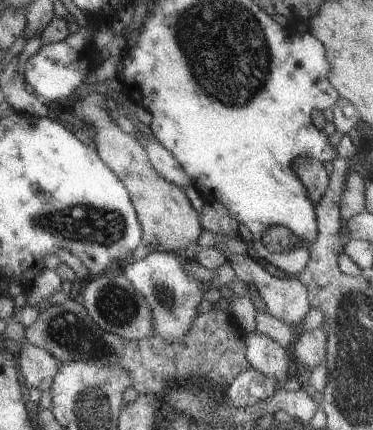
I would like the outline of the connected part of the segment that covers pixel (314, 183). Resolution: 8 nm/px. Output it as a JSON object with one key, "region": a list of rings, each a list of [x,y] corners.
{"region":[[[299,157],[293,160],[291,170],[295,171],[297,178],[303,184],[303,188],[307,192],[307,200],[311,204],[317,204],[317,200],[323,196],[328,185],[328,175],[321,162],[311,158]]]}

